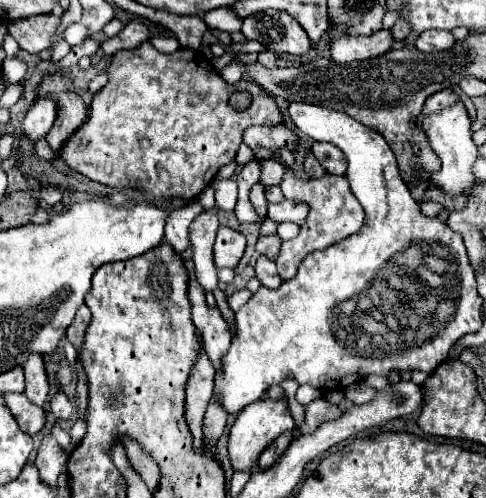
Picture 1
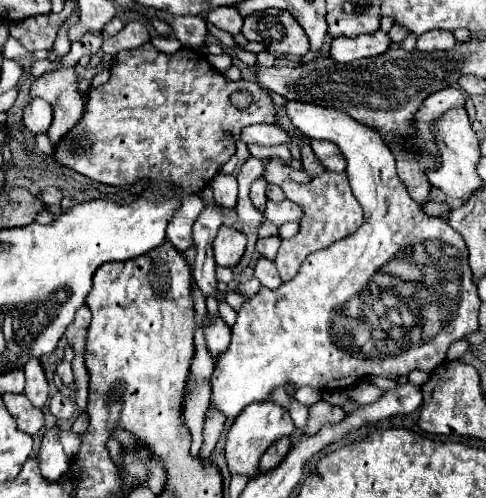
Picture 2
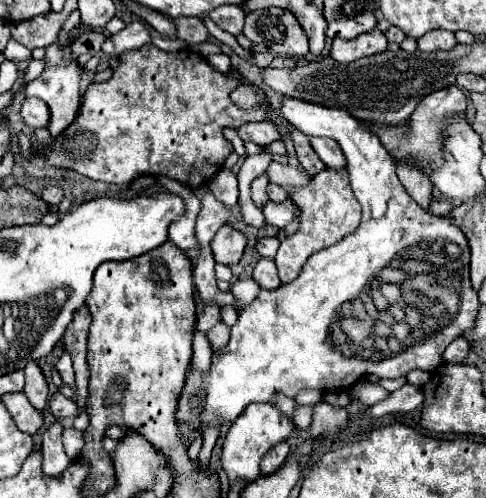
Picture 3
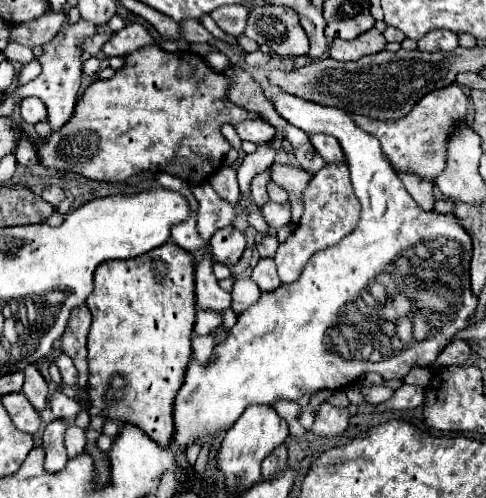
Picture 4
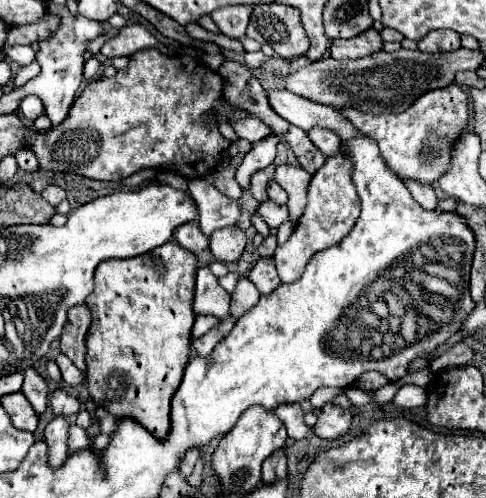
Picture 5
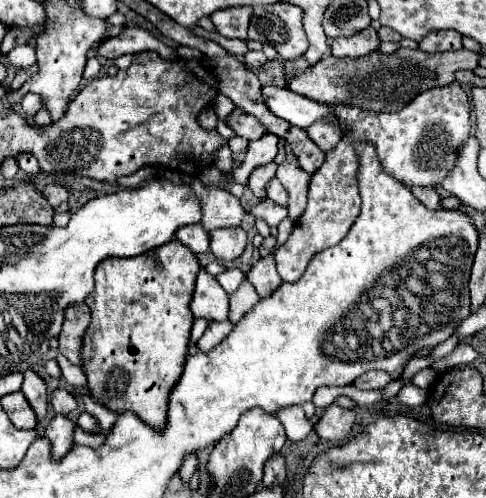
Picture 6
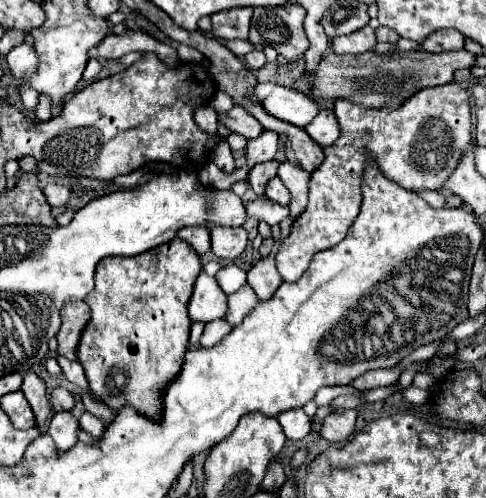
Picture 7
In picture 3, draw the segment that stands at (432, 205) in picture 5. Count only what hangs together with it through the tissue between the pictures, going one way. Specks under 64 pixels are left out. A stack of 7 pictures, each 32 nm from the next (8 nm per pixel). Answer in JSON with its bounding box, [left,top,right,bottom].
[396,162,433,210]

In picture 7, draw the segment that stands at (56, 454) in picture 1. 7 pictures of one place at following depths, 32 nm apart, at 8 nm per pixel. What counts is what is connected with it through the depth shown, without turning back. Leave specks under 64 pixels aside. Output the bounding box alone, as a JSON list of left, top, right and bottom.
[48,412,80,450]

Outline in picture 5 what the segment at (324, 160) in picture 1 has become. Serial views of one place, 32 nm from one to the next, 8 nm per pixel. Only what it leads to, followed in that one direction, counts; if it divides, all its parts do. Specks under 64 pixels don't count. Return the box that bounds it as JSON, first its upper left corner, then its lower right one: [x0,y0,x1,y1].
[308,128,340,156]

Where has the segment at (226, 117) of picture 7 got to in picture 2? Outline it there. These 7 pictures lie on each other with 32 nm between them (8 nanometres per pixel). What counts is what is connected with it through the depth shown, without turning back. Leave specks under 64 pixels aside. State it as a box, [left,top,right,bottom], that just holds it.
[240,124,288,146]

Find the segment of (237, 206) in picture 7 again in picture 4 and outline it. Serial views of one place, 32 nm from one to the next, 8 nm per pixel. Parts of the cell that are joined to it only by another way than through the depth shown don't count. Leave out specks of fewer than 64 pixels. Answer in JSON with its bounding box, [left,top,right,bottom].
[190,180,236,240]

